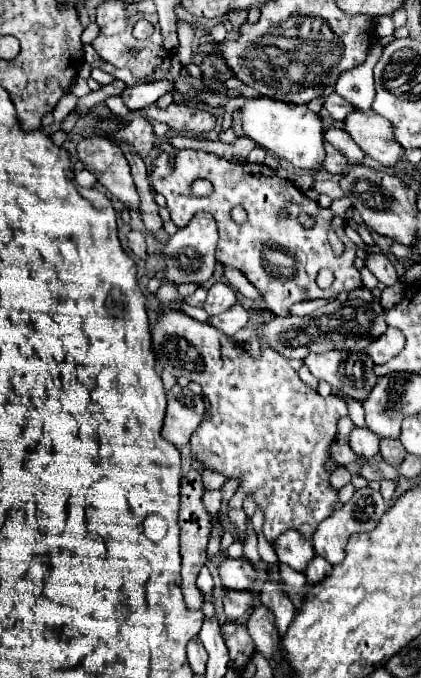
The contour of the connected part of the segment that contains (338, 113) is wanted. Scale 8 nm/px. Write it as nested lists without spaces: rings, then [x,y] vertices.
[[[330,97],[330,101],[326,101],[326,109],[328,109],[328,113],[330,113],[330,117],[332,119],[336,119],[336,121],[344,121],[352,111],[356,111],[350,103],[346,103],[346,101],[340,101],[338,97]]]

